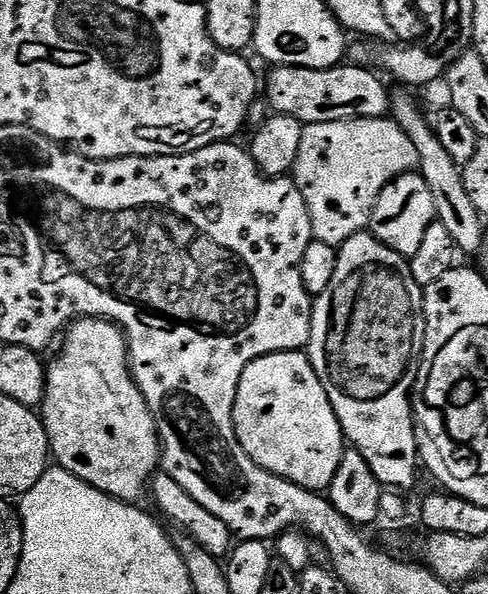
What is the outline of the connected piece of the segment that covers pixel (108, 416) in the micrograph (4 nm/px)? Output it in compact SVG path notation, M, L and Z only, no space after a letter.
M81 318L68 325L65 337L67 339L63 342L63 354L57 355L47 366L47 392L41 407L41 417L43 427L47 429L47 445L50 453L53 455L54 461L63 469L69 471L73 476L85 480L93 488L105 492L111 498L116 498L118 502L142 503L143 493L146 490L148 493L149 483L154 479L161 466L161 443L159 441L159 430L155 427L155 418L151 415L151 409L147 406L145 396L139 391L135 377L131 375L127 336L114 322L106 318Z

